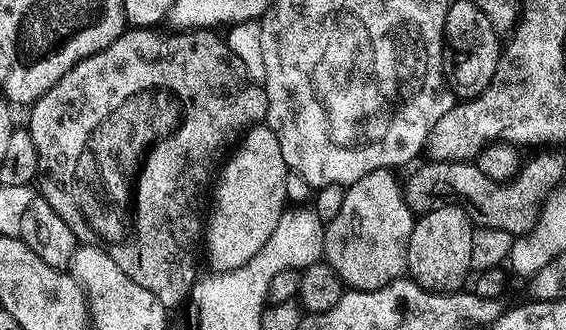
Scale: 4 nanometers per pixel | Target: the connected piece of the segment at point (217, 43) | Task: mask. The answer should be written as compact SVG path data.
M157 27L130 28L129 30L124 30L107 48L100 50L96 54L92 54L88 58L84 58L76 66L72 66L72 70L68 70L68 74L64 74L64 78L60 78L60 82L56 82L56 86L52 86L52 90L48 90L40 99L35 100L33 104L29 105L30 124L28 123L28 131L32 134L32 142L36 142L36 150L38 151L37 191L46 199L48 206L52 206L52 210L56 210L56 214L60 214L60 218L64 218L68 230L72 230L75 241L81 242L82 244L97 244L98 247L103 248L112 258L112 262L116 262L116 266L120 266L120 270L124 270L124 274L128 274L128 278L132 278L132 282L136 282L136 286L144 286L144 290L148 290L151 294L156 294L156 302L160 302L167 310L174 310L174 308L180 307L185 300L187 303L191 299L194 291L196 277L199 275L197 272L198 260L200 264L200 241L204 236L204 213L208 208L208 193L211 191L212 181L215 179L216 173L219 171L220 165L227 155L228 147L226 148L226 144L230 144L229 146L237 145L238 141L245 136L249 128L265 121L266 90L259 81L254 80L248 74L248 70L244 70L244 62L240 62L240 58L236 58L236 54L232 54L232 50L228 50L225 39L221 35L217 36L219 34L217 31L204 28L169 30L170 32L158 31L162 30L159 30Z

